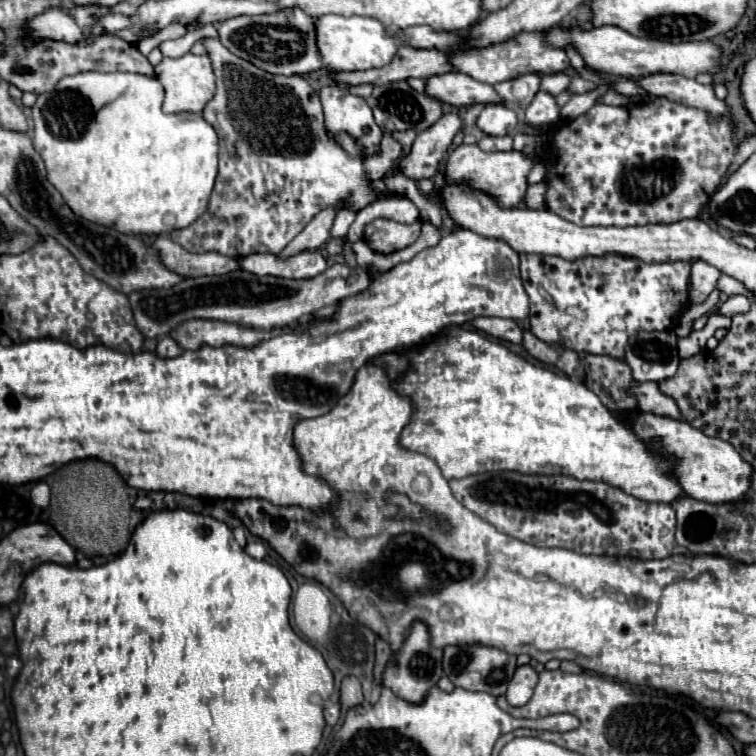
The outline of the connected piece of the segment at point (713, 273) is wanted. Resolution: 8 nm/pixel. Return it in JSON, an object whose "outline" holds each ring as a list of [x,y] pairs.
{"outline":[[[703,260],[693,262],[691,266],[691,280],[689,280],[689,300],[693,304],[701,304],[707,300],[707,296],[713,292],[717,278],[719,278],[719,270],[709,266]]]}

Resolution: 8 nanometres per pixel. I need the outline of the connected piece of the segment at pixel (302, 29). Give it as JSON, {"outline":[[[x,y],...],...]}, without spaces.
{"outline":[[[301,10],[277,12],[267,16],[237,16],[217,26],[219,42],[243,60],[251,60],[257,68],[269,74],[307,74],[321,68],[319,52],[315,46],[315,18]]]}

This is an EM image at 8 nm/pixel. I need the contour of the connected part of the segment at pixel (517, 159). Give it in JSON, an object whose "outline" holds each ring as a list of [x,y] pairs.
{"outline":[[[477,144],[457,146],[445,162],[445,182],[447,184],[467,184],[479,192],[487,192],[495,198],[501,208],[515,208],[527,190],[527,174],[533,160],[525,158],[521,152],[483,152]]]}

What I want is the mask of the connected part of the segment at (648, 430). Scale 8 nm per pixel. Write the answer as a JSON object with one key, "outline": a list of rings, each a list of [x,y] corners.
{"outline":[[[635,412],[625,418],[631,422],[639,438],[647,442],[659,438],[663,444],[663,452],[677,458],[673,472],[679,478],[687,496],[709,504],[737,504],[747,498],[753,466],[743,460],[729,442],[705,436],[685,420],[667,420],[665,416],[651,416],[645,412]]]}

